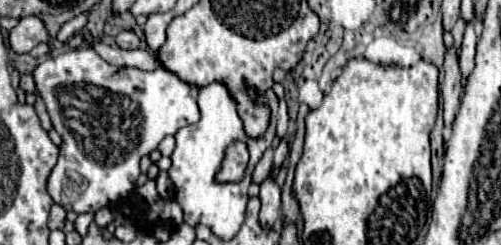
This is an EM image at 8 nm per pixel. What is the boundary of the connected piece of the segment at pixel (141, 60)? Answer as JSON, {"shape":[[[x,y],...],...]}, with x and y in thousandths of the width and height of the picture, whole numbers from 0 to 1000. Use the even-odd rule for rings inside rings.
{"shape":[[[186,167],[182,192],[222,265],[238,265],[238,273],[273,273],[273,282],[289,282],[289,290],[305,290],[313,282],[321,257],[313,233],[305,233],[297,208],[285,200],[269,200],[269,208],[250,208],[250,200],[226,200],[218,184],[210,184],[206,167]]]}

